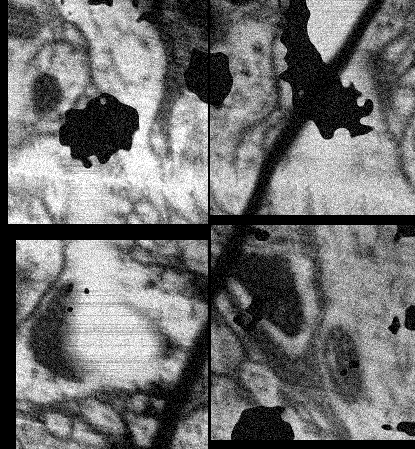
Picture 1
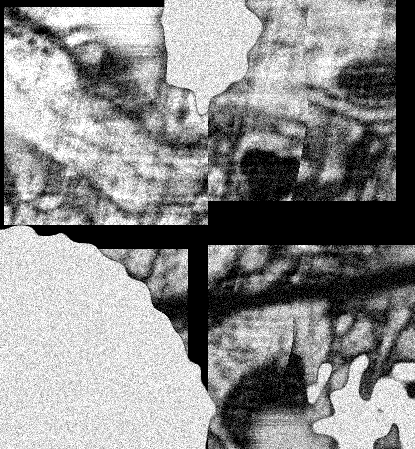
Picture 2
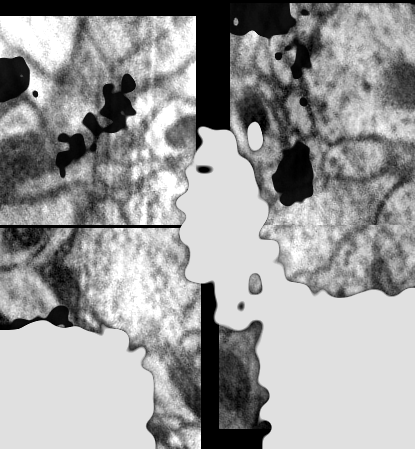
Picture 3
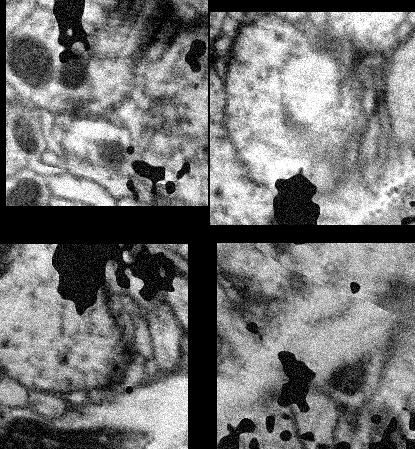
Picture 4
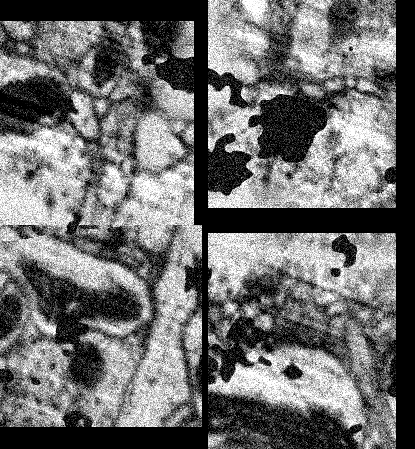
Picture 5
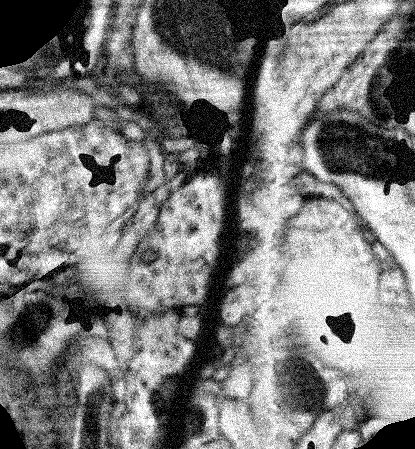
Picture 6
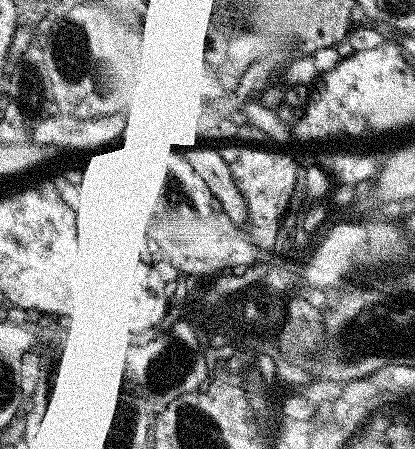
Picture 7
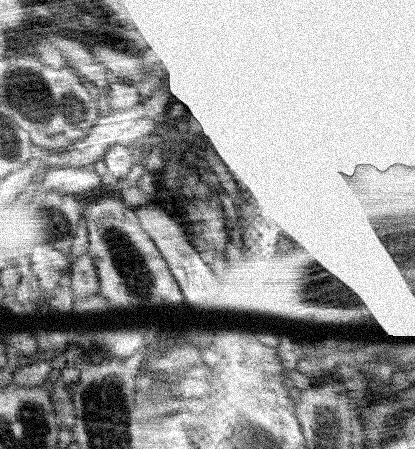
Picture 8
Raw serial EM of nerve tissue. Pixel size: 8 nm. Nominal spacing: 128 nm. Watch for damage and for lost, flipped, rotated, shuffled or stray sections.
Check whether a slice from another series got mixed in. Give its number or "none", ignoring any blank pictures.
none

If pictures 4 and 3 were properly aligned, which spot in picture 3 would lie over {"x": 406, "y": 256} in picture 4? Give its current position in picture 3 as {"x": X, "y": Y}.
{"x": 81, "y": 78}

